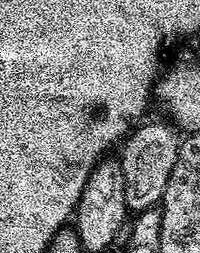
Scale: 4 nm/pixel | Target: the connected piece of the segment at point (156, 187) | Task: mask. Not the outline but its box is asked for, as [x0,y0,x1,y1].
[118,121,182,212]

